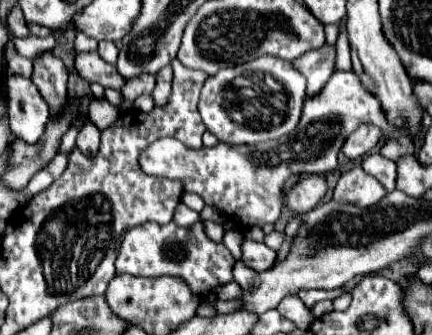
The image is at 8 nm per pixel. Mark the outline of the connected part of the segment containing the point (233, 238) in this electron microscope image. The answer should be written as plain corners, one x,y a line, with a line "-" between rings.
225,231
225,237
223,237
223,243
227,245
227,249
235,255
235,259
241,259
241,233
239,231

